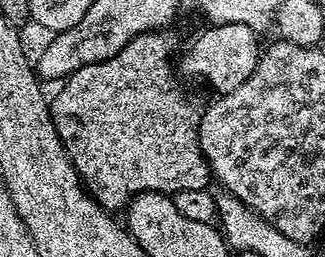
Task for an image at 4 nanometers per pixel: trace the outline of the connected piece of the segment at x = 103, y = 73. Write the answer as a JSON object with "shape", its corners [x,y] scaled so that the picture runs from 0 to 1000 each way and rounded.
{"shape":[[[495,121],[443,128],[403,152],[403,167],[391,167],[391,183],[342,233],[243,261],[243,276],[200,304],[178,342],[191,346],[166,377],[160,366],[151,393],[151,444],[182,541],[200,560],[262,739],[311,794],[314,813],[382,817],[425,751],[529,759],[551,743],[646,732],[643,638],[612,572],[622,428],[612,409],[606,424],[603,401],[557,335],[560,304],[538,265],[535,226],[532,237],[520,226],[532,191],[508,136]]]}

